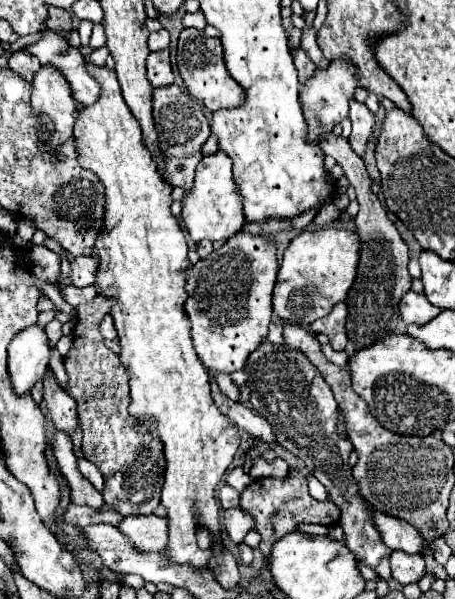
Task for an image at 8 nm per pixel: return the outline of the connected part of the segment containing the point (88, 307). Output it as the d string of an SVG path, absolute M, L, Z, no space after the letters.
M98 295L76 307L74 343L70 355L64 357L68 375L64 391L78 403L84 433L82 455L96 463L104 475L104 501L122 515L150 515L160 503L166 459L160 437L154 435L148 423L138 423L138 419L128 413L128 371L122 367L118 355L104 345L104 337L98 329L112 305L114 297Z

